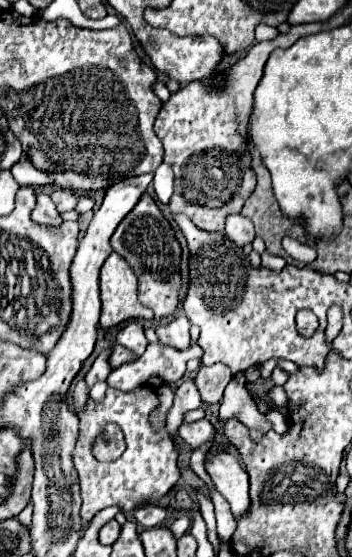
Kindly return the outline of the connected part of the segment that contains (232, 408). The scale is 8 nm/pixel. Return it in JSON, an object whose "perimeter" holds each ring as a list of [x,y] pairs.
{"perimeter":[[[237,374],[229,386],[225,388],[225,396],[221,402],[221,412],[219,412],[219,420],[239,420],[241,424],[245,424],[247,428],[257,428],[263,432],[269,432],[273,428],[273,424],[267,421],[267,418],[255,408],[253,398],[249,396],[249,392],[245,390],[245,376]]]}

